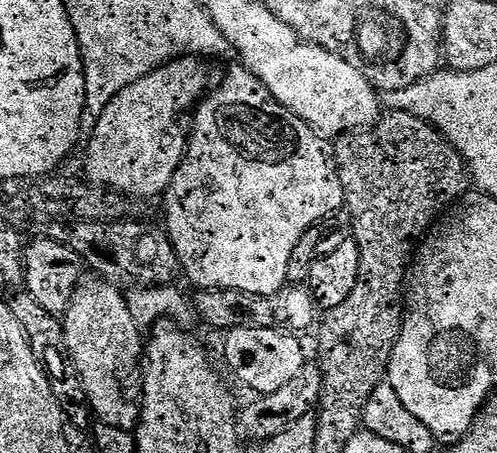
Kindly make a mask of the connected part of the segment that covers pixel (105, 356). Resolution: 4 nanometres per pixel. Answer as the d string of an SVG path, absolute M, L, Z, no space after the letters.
M82 280L63 314L66 346L88 393L90 410L102 422L132 430L139 421L139 409L125 398L121 376L143 357L143 329L128 309L126 294L109 281Z

